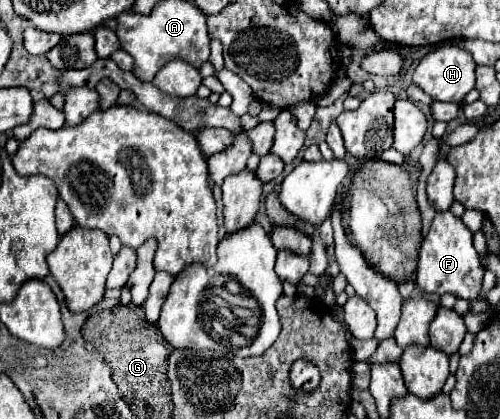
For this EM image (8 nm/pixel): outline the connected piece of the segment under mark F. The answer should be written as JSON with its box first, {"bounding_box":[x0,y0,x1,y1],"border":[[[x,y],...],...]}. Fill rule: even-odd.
{"bounding_box":[417,210,483,300],"border":[[[449,210],[437,212],[427,238],[419,250],[419,268],[417,268],[417,284],[429,294],[455,294],[463,300],[477,300],[483,288],[483,272],[479,254],[473,248],[471,230],[455,218]]]}

